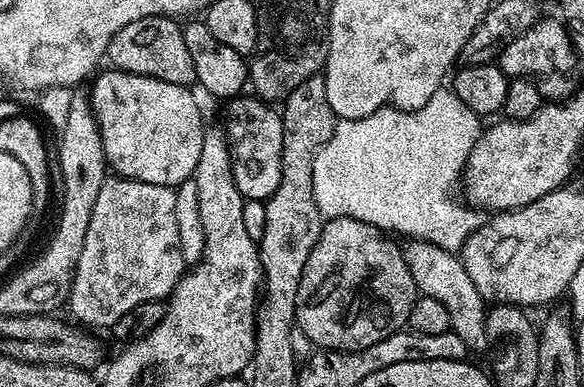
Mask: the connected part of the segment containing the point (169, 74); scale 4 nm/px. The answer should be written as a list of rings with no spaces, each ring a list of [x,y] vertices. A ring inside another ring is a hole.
[[[169,16],[140,18],[115,34],[106,56],[114,63],[111,65],[120,72],[160,78],[173,84],[193,85],[196,81],[196,66],[192,66],[192,57],[188,55],[182,30],[183,25]]]

